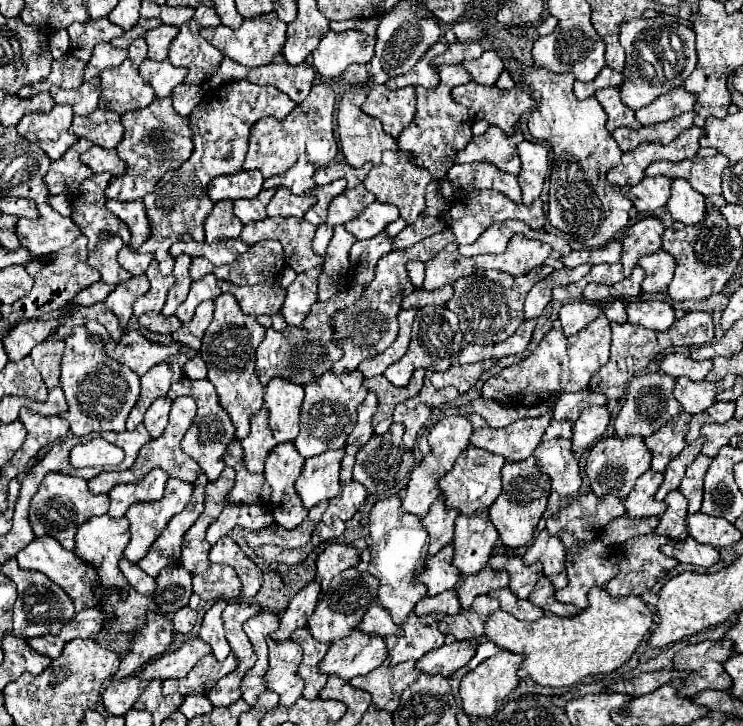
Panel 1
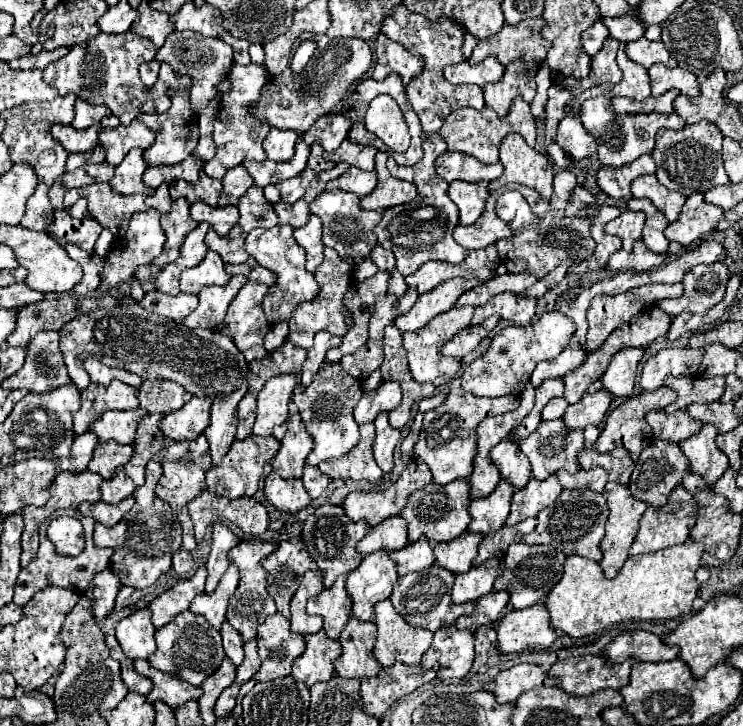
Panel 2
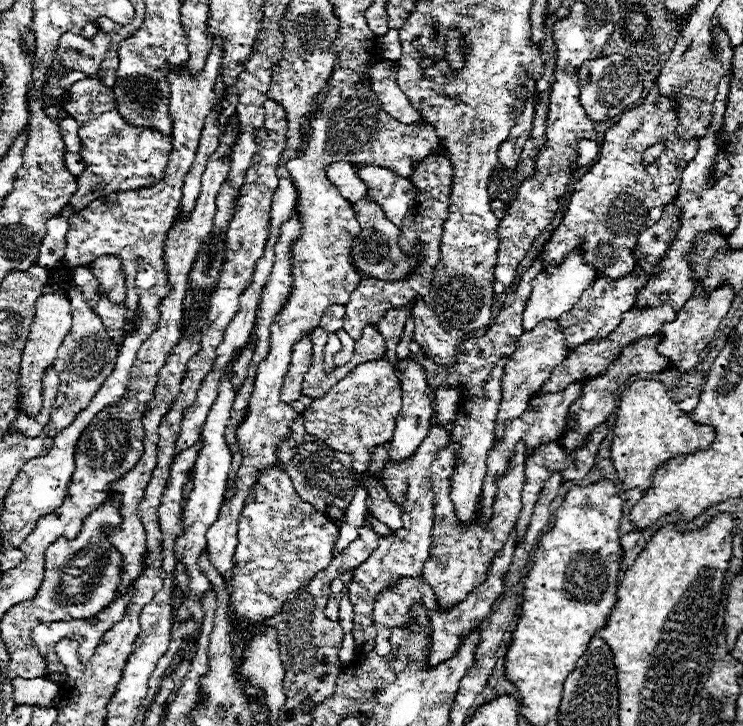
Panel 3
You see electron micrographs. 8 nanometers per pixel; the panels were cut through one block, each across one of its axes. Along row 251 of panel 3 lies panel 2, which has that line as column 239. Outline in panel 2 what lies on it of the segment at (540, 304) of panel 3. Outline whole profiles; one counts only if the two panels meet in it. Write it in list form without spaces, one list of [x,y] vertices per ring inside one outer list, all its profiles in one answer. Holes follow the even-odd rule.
[[[228,566],[226,574],[222,576],[218,588],[212,592],[212,594],[198,594],[194,600],[192,600],[192,606],[190,606],[190,612],[192,614],[200,614],[204,616],[216,630],[222,628],[222,622],[226,620],[226,606],[228,606],[228,600],[230,596],[234,594],[236,586],[238,586],[238,570],[236,566]]]

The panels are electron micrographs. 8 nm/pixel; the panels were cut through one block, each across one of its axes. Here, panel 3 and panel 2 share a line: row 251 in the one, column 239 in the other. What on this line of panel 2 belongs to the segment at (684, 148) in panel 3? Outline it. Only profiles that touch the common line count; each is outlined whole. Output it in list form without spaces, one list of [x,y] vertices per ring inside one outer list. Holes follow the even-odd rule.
[[[242,540],[228,554],[228,560],[240,570],[240,584],[238,584],[234,596],[230,598],[226,620],[230,622],[230,626],[234,630],[240,632],[240,636],[242,636],[244,642],[254,640],[258,636],[260,622],[264,622],[264,618],[276,614],[276,606],[274,606],[270,594],[266,592],[266,574],[264,574],[264,568],[260,566],[260,560],[266,558],[266,556],[270,556],[276,548],[278,548],[278,544],[274,544],[274,542],[248,542],[248,540]]]

